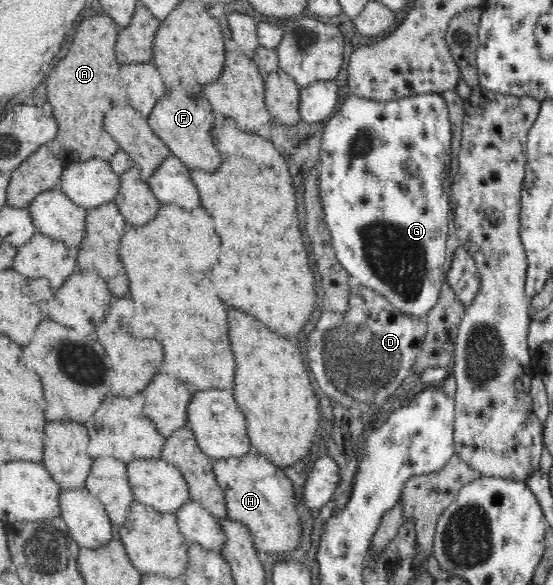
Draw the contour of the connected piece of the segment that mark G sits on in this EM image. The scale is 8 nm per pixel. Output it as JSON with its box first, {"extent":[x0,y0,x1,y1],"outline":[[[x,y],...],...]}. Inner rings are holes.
{"extent":[318,93,450,316],"outline":[[[350,93],[346,95],[340,109],[335,111],[323,129],[323,138],[320,143],[318,161],[319,170],[319,192],[322,195],[322,207],[324,207],[324,219],[326,219],[327,231],[330,232],[331,247],[334,255],[344,272],[348,274],[351,282],[374,290],[381,294],[394,307],[412,316],[426,316],[432,310],[441,297],[442,285],[444,285],[444,264],[446,263],[446,248],[448,245],[448,211],[450,211],[449,193],[450,185],[450,119],[448,119],[448,108],[441,94],[424,93],[422,95],[403,97],[395,100],[376,101],[361,98]]]}

